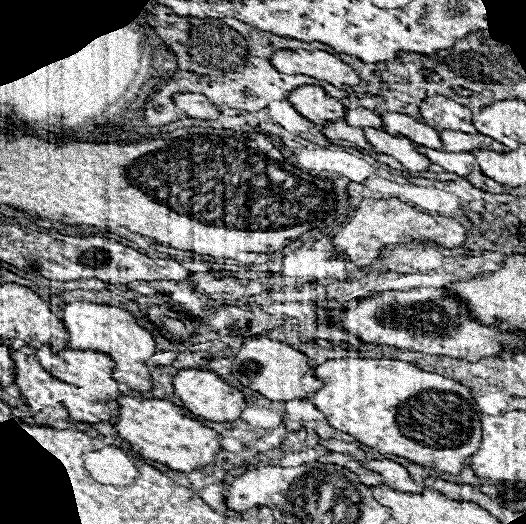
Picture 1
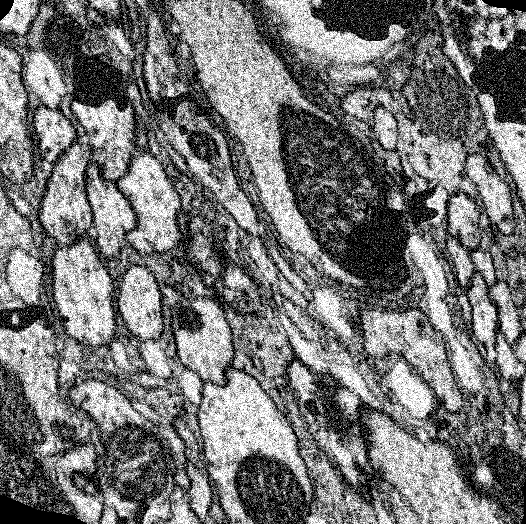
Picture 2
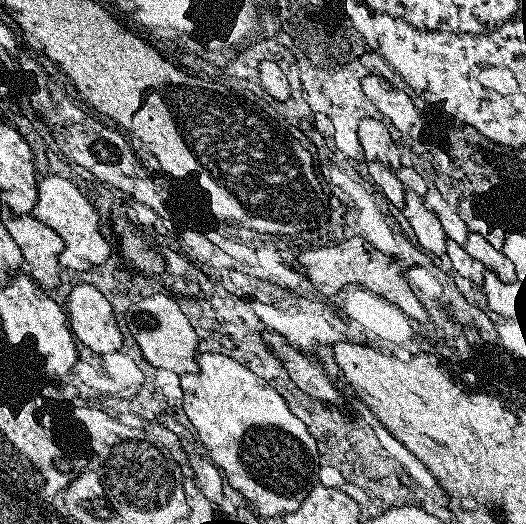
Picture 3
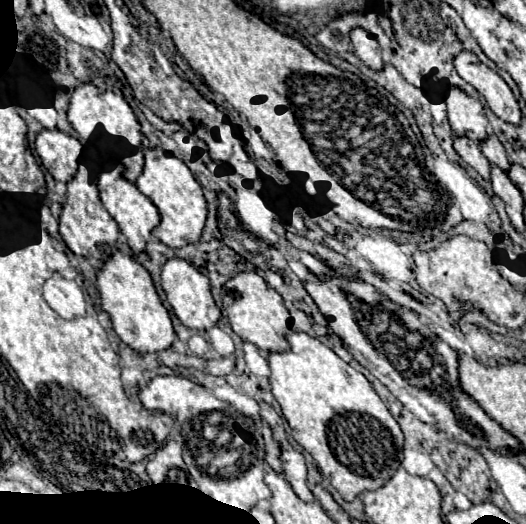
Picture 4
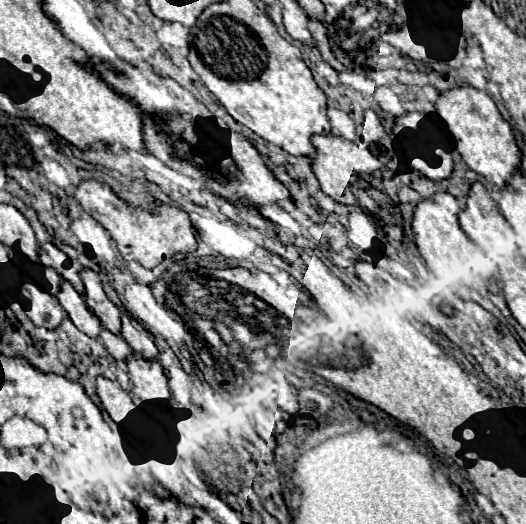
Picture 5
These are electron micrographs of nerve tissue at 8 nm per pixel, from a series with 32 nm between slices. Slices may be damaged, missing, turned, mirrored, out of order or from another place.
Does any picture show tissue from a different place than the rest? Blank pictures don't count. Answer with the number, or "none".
none

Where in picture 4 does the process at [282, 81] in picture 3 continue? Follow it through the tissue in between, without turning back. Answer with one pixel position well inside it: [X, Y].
[365, 44]

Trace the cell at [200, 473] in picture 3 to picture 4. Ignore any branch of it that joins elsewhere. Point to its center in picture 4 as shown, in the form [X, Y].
[296, 470]

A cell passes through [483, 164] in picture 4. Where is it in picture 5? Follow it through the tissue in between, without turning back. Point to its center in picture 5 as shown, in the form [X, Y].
[141, 345]

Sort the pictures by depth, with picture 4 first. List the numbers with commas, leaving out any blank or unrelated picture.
4, 5, 1, 2, 3

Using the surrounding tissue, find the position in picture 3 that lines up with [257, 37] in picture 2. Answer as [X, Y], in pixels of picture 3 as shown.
[121, 30]

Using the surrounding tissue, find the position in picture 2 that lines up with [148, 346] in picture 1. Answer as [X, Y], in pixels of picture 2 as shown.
[170, 242]

